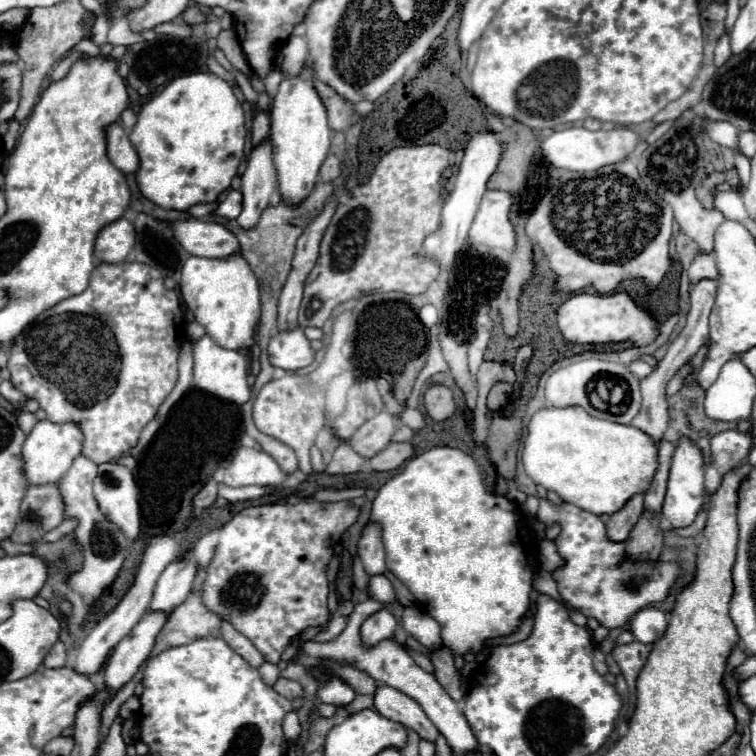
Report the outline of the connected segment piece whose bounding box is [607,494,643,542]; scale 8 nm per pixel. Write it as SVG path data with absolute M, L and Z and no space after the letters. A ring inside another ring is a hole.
M643 494L633 496L619 512L615 512L607 522L607 538L613 542L625 542L631 526L635 526L635 518L643 514Z

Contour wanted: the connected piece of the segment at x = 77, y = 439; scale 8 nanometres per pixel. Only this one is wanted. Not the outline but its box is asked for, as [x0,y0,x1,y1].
[23,420,83,484]

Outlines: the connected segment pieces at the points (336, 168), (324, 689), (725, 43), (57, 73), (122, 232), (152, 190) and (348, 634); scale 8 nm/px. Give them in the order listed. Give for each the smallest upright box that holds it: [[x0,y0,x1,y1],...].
[[319,156,341,182],[317,678,357,706],[715,32,731,66],[51,54,85,80],[95,218,135,264],[107,72,246,210],[303,600,477,754]]

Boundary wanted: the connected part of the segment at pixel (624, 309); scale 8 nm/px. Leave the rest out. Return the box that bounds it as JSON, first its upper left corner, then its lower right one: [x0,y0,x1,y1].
[557,292,659,348]

